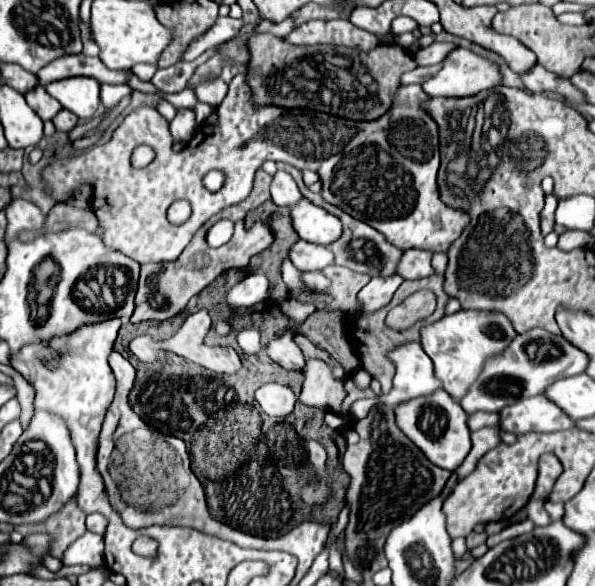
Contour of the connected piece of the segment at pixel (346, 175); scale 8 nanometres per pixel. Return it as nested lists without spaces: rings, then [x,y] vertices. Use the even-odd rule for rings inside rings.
[[[238,74],[230,82],[226,98],[216,108],[218,124],[198,126],[200,134],[194,134],[182,152],[172,152],[170,148],[166,118],[156,108],[138,108],[114,130],[110,142],[94,146],[76,158],[56,160],[42,174],[56,202],[66,200],[82,182],[92,184],[92,208],[104,230],[104,242],[136,258],[140,264],[176,260],[210,216],[250,196],[254,174],[268,158],[314,170],[320,176],[326,202],[378,228],[394,246],[402,250],[422,248],[446,252],[450,242],[466,228],[470,216],[462,210],[446,208],[438,196],[438,124],[422,106],[428,98],[420,86],[400,86],[390,110],[372,122],[354,122],[324,112],[282,110],[276,106],[258,110],[250,102],[250,88],[244,82],[244,74]],[[140,144],[150,144],[156,150],[156,160],[146,168],[134,168],[130,162],[132,150]],[[208,168],[226,170],[226,186],[222,190],[208,192],[202,186],[202,176]],[[180,198],[190,200],[192,216],[182,226],[174,226],[166,220],[166,210]]]

